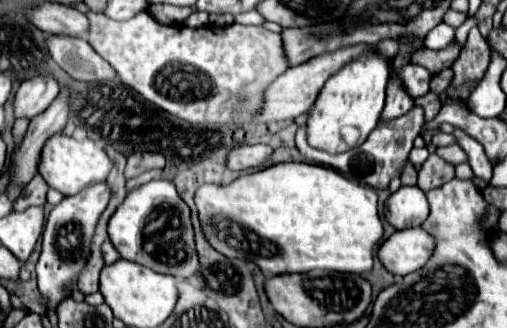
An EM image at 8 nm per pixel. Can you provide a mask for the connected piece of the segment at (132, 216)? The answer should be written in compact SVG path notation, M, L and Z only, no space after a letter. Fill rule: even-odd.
M158 179L158 181L150 181L146 185L132 189L126 195L126 199L120 203L120 207L112 213L112 217L108 221L108 237L122 259L136 261L156 273L172 275L176 279L186 279L186 277L194 275L198 269L198 255L194 249L194 231L192 231L192 223L190 223L190 209L180 199L172 181Z

